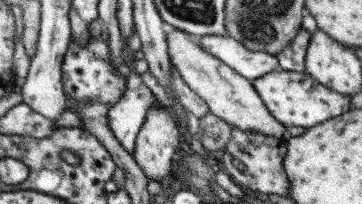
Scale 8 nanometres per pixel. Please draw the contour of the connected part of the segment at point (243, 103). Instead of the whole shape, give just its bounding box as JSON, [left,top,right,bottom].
[162,23,290,142]

